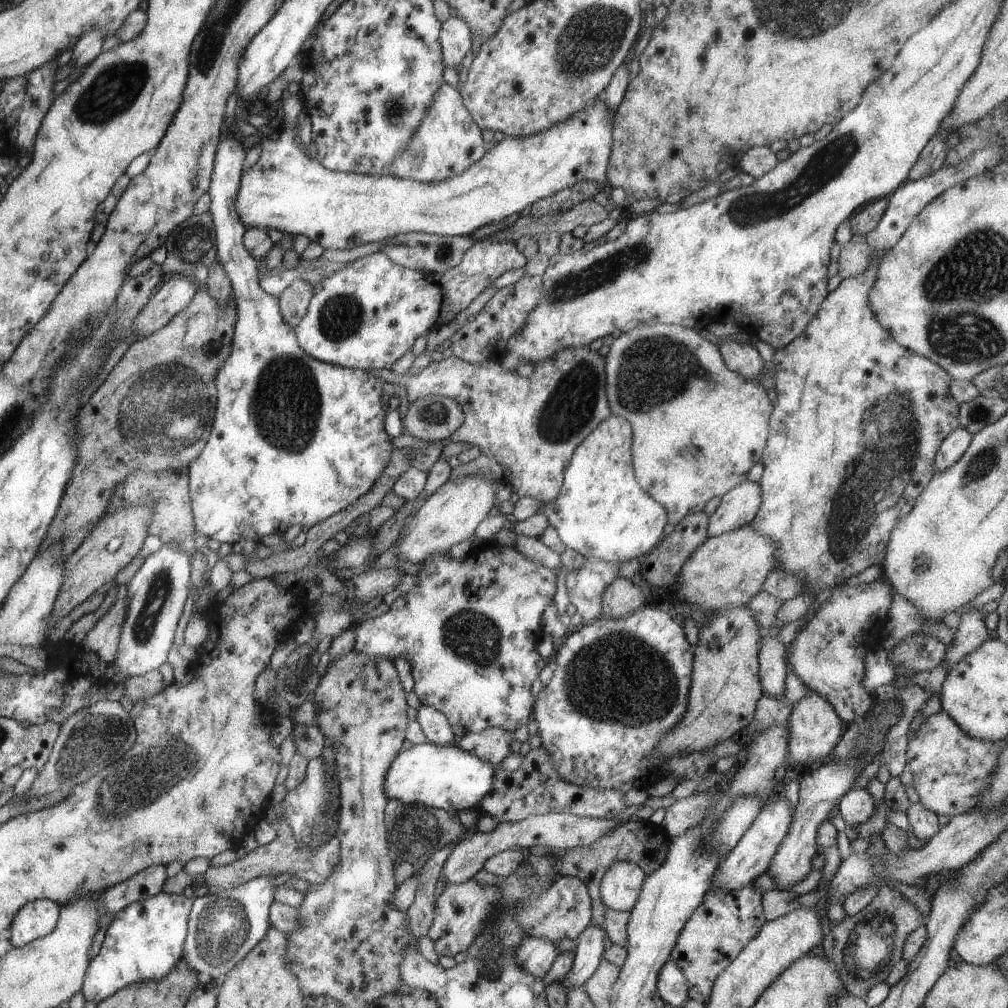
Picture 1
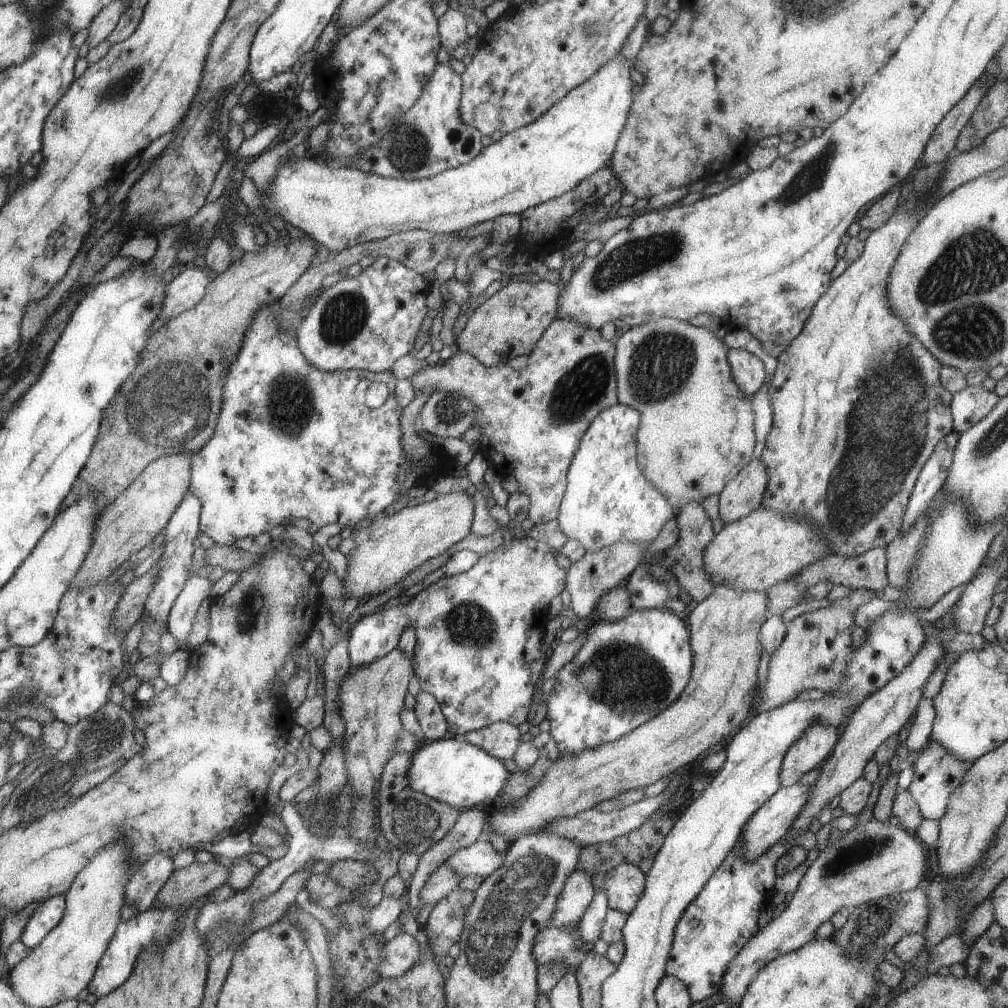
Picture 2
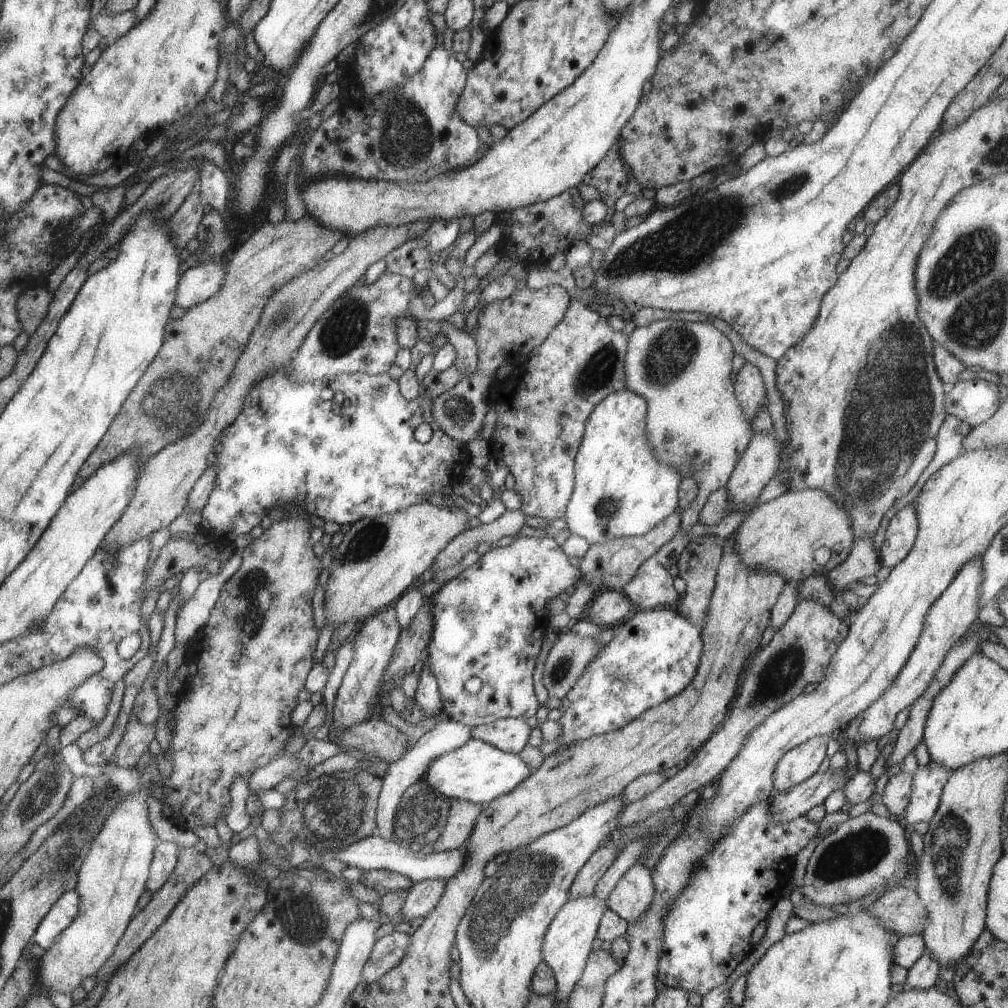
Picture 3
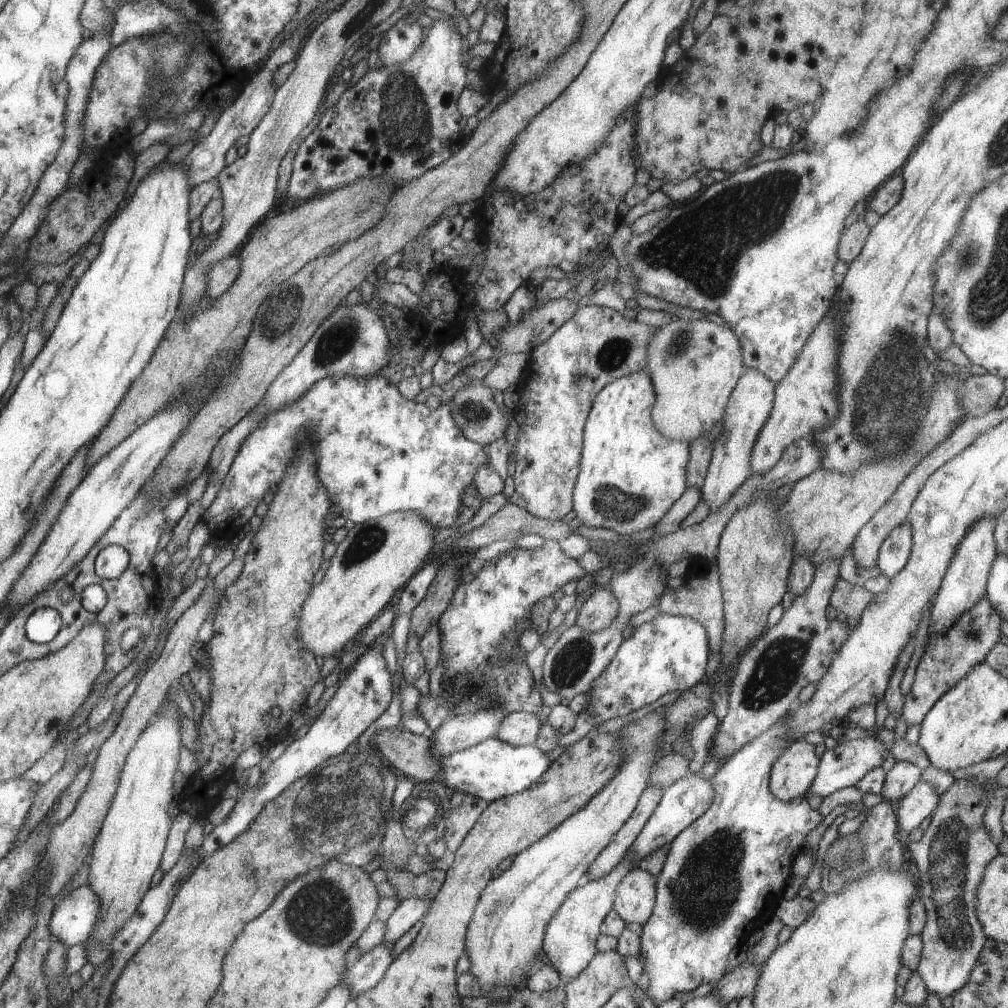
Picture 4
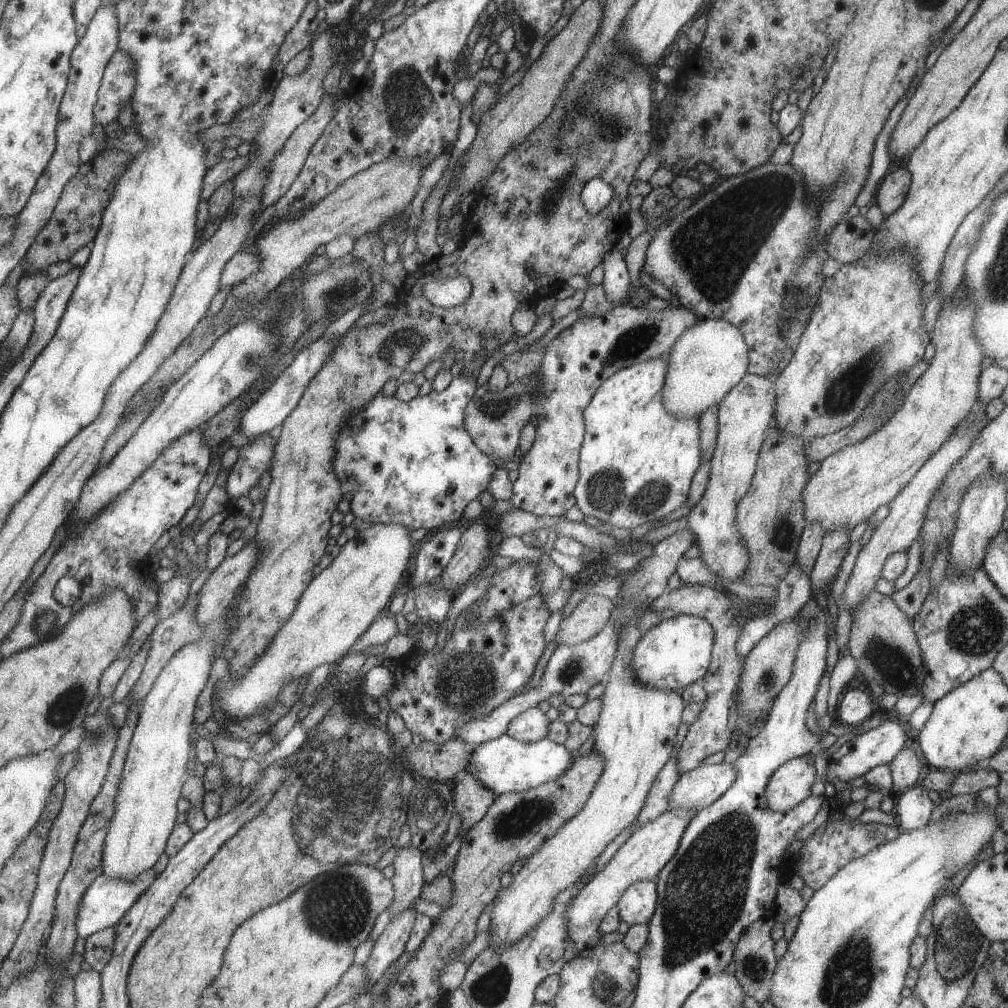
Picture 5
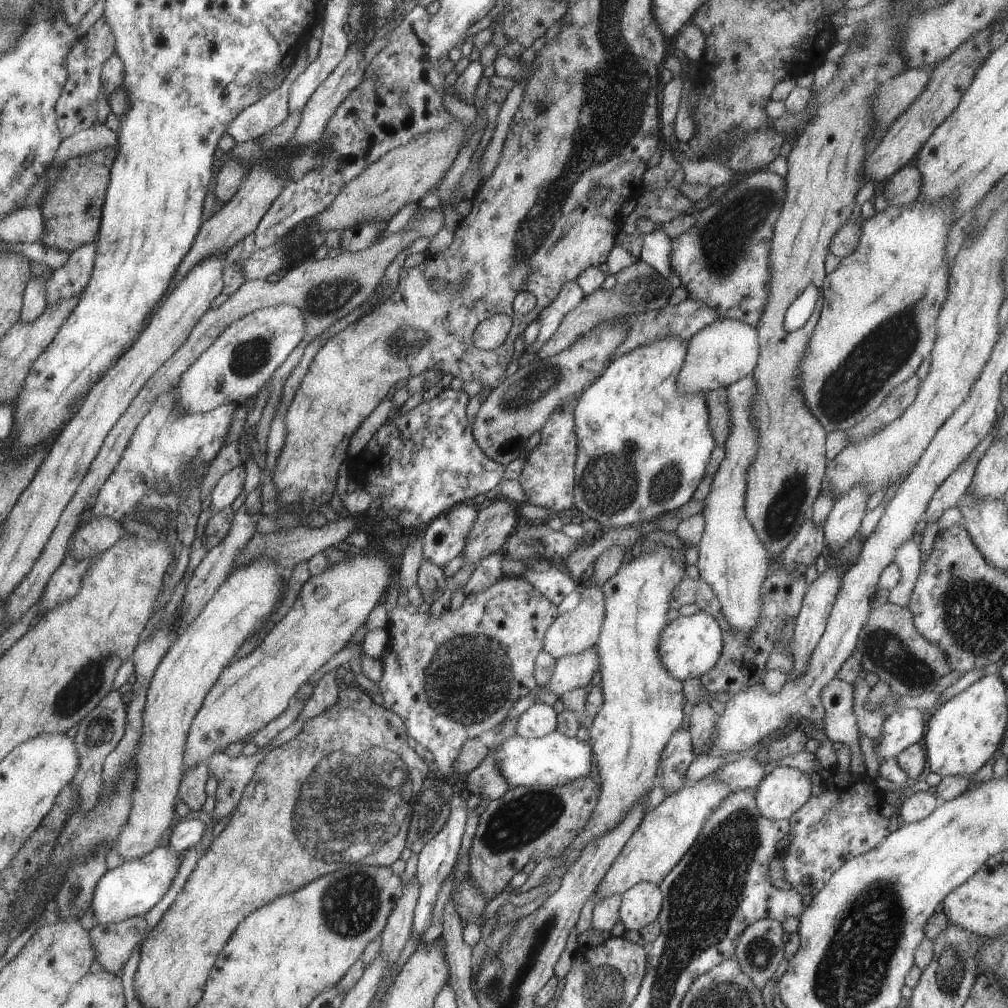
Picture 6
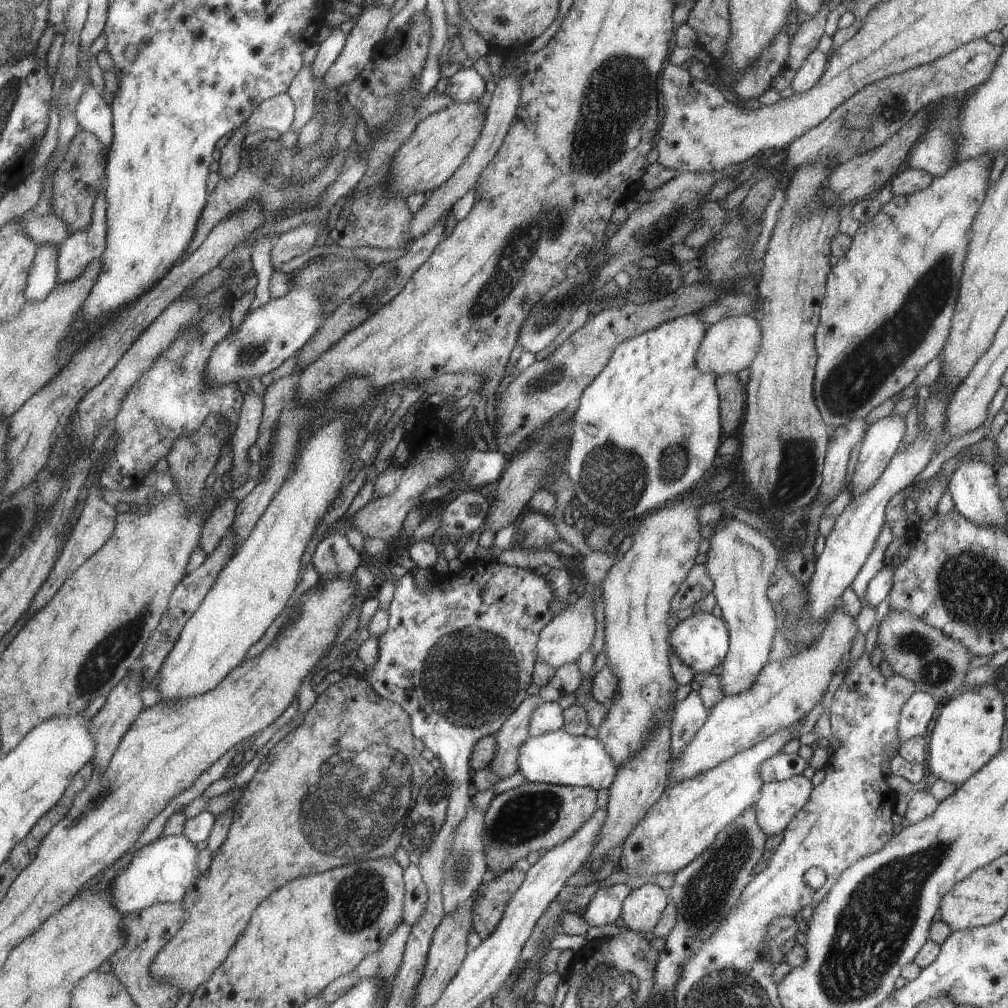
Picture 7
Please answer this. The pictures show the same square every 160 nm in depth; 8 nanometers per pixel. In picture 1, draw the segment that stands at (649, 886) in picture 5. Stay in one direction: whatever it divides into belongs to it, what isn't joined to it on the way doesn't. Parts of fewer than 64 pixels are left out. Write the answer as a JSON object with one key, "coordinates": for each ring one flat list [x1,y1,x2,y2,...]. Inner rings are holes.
{"coordinates":[[614,862,600,883,602,902,608,909,631,911,640,896,646,875,636,863]]}

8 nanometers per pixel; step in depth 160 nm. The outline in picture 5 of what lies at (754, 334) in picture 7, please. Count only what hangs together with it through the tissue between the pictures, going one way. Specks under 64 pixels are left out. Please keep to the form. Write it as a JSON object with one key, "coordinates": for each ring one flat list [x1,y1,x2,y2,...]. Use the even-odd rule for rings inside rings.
{"coordinates":[[701,319,686,329,671,346,667,358,662,400,668,414,696,419,719,402,749,372,748,347,741,330,722,319]]}

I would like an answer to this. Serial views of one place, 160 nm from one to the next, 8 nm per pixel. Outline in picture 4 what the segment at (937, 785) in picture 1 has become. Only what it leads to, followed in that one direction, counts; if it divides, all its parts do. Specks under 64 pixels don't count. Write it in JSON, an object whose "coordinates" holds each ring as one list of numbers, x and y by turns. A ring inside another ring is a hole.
{"coordinates":[[918,781,914,788,895,804,897,825,903,835,910,834,930,817,938,806,938,791,929,782]]}

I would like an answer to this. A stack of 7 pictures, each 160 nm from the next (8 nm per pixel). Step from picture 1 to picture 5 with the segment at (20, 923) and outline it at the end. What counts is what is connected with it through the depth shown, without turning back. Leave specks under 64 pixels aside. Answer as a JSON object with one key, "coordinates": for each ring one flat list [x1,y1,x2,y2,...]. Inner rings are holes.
{"coordinates":[[152,870,143,873,134,881,109,878,102,874,95,882,90,884,84,894,84,899,80,903,81,907,78,909,75,920,77,937,88,938,91,934,116,926,128,910,134,906,135,902,141,898,141,895,153,885,156,877,157,875]]}

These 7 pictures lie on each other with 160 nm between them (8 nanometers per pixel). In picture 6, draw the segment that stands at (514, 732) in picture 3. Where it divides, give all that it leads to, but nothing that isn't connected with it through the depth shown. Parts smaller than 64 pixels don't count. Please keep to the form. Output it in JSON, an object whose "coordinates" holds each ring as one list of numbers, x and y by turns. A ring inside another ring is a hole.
{"coordinates":[[534,703,517,718,516,730,525,739,539,739,556,731,556,712,545,703]]}

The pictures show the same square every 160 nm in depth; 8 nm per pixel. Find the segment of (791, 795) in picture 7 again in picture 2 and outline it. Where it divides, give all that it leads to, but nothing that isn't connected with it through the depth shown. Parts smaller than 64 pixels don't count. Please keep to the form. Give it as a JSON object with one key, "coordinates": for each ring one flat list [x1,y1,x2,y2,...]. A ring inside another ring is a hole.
{"coordinates":[[812,723,784,755,779,779,782,787,798,784,810,770,820,768,838,742,838,730,830,723]]}

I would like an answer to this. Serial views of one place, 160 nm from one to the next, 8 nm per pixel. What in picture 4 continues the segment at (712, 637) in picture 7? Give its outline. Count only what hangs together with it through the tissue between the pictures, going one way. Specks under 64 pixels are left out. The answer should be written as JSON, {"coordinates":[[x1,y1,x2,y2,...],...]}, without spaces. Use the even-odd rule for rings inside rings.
{"coordinates":[[660,613,637,626,632,636,622,641,604,672,591,684,586,710,595,719,594,730,610,718,626,716,656,702,668,692,685,691,704,680,711,652,705,626,693,618]]}

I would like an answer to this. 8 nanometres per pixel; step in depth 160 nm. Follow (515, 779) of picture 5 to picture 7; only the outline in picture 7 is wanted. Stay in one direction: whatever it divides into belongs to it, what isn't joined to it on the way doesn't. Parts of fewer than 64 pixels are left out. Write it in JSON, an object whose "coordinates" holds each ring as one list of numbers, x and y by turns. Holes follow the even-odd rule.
{"coordinates":[[564,729,528,737,520,748,517,763,518,770,524,775,525,780,531,783,590,787,597,791,612,785,618,770,601,739,586,735,574,736]]}

